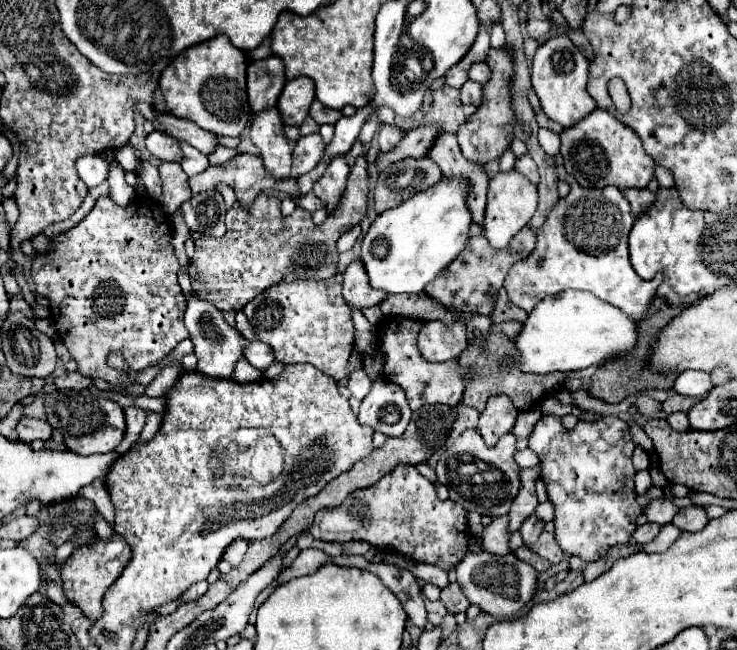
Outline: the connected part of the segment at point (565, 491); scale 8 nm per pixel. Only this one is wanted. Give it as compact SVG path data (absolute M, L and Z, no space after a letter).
M543 415L531 437L529 447L539 455L541 469L543 469L543 483L549 493L549 501L555 505L555 537L561 549L569 555L577 555L583 561L597 561L601 559L609 547L617 543L631 543L631 535L637 529L637 517L641 513L641 507L637 503L637 491L635 491L635 469L631 463L631 455L635 449L635 441L631 435L631 441L625 439L623 429L629 429L625 421L621 421L617 415L605 415L597 417L595 421L579 421L575 429L565 431L561 425L561 419L555 415Z

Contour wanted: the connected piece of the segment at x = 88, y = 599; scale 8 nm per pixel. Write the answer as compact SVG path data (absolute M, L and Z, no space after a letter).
M113 535L107 541L97 541L89 547L75 549L73 555L61 567L65 597L69 597L69 603L75 605L85 617L89 617L91 621L97 621L103 613L105 591L115 583L123 567L129 563L129 559L131 559L131 547L127 545L125 539L121 539L121 535Z

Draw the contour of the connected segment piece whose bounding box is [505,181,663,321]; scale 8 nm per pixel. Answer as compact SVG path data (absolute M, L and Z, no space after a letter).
M575 181L569 185L571 193L555 203L541 229L537 229L535 251L527 261L523 259L509 269L505 277L509 301L529 313L543 297L573 287L619 307L629 317L635 317L635 321L643 319L663 275L657 273L651 281L643 281L631 267L627 237L635 217L629 209L629 201L617 187L591 189Z

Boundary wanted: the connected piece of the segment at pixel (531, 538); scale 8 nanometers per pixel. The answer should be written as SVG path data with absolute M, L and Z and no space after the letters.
M531 515L523 525L521 525L521 533L523 533L523 541L525 545L531 545L537 541L537 537L541 535L545 523L541 519L537 519L537 515Z

